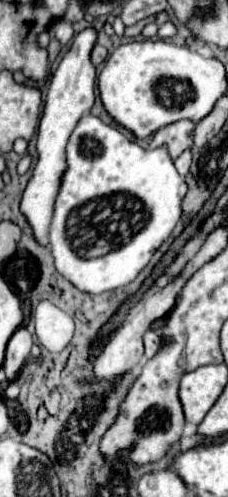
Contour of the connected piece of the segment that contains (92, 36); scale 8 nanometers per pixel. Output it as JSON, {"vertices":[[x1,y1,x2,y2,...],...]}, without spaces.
{"vertices":[[87,28,73,38,73,46,63,56,63,60,59,62,49,82,45,108,39,120,37,162,33,166,33,174,27,182,19,208,21,208,21,214,27,218,37,244,41,246,49,246,49,226,53,216,53,204,61,188,61,176,65,174,65,168,67,168,65,146,69,142,73,128,77,126,77,120,83,114,87,114,95,102,95,66,91,64,91,48,95,40,97,40,97,32,93,28]]}

